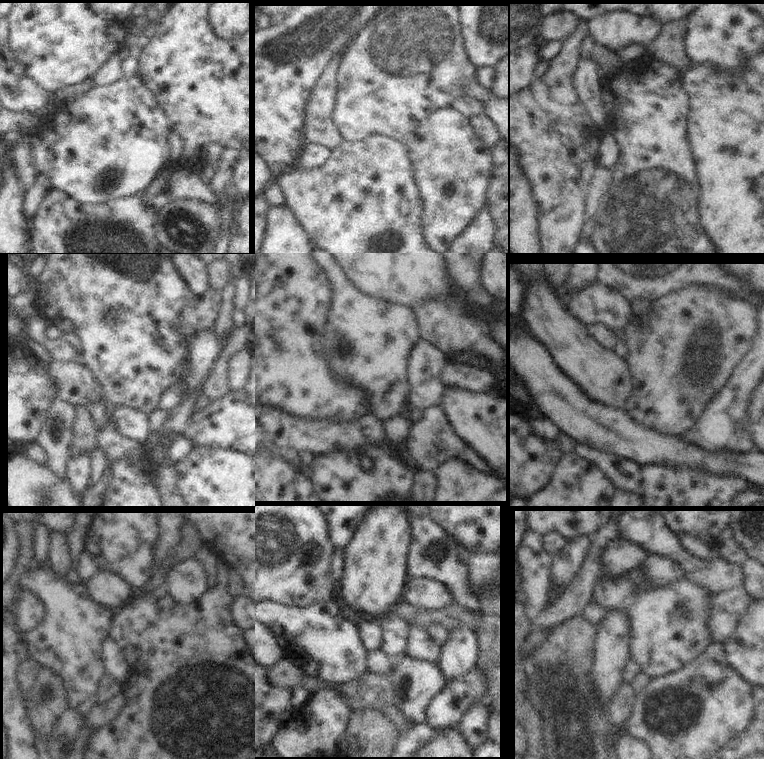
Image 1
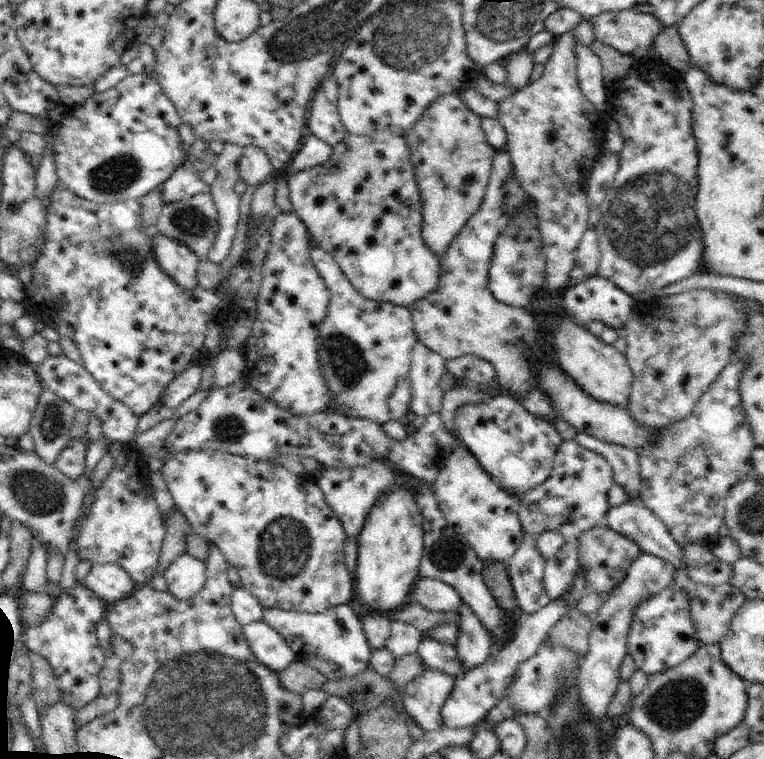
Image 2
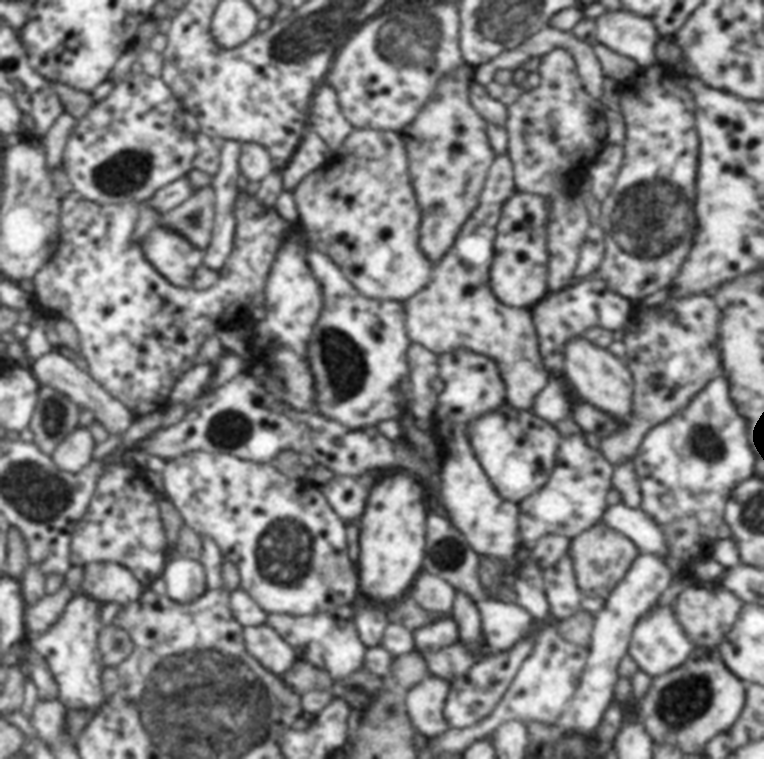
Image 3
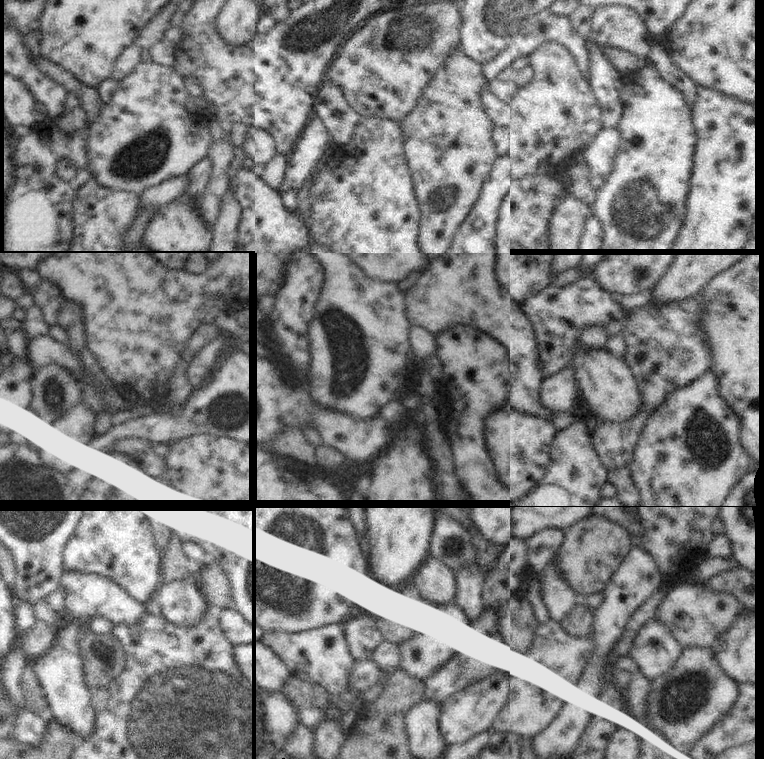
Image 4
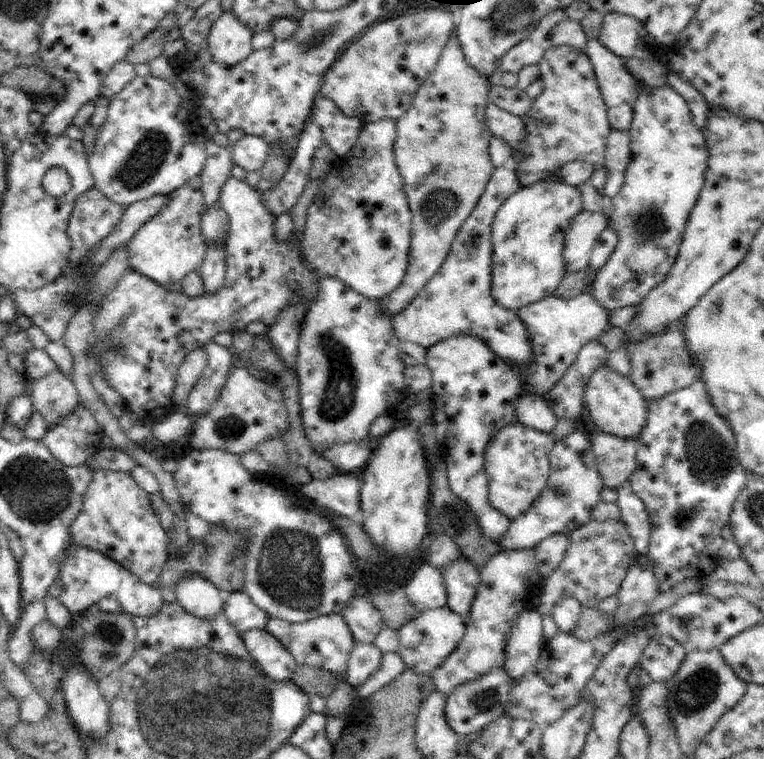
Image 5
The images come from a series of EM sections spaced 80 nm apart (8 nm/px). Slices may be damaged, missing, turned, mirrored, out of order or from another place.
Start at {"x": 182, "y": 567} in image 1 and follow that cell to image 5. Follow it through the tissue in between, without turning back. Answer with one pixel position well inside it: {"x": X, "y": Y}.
{"x": 200, "y": 597}

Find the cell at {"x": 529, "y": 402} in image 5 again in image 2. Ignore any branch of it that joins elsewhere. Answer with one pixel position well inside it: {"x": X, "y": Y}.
{"x": 462, "y": 319}

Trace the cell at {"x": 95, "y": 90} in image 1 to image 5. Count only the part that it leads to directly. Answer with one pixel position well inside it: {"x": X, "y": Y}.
{"x": 153, "y": 144}

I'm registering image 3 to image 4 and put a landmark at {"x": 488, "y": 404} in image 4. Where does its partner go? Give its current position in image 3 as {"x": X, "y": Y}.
{"x": 482, "y": 419}

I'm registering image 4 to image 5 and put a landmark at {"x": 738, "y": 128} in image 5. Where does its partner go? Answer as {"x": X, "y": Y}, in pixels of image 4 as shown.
{"x": 731, "y": 118}

